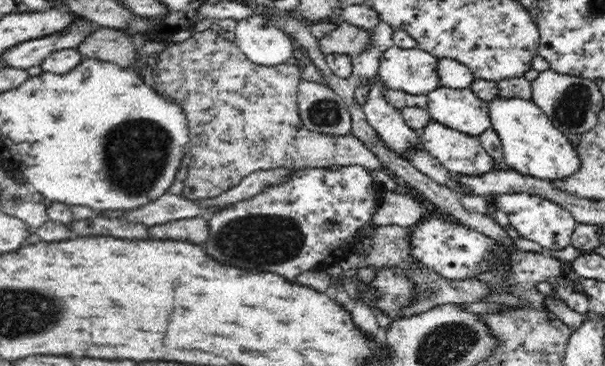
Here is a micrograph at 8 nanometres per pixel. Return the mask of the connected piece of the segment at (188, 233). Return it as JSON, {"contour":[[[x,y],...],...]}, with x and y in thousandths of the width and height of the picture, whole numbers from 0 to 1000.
{"contour":[[[344,590],[288,601],[268,615],[248,617],[250,650],[312,658],[331,669],[345,656]]]}

